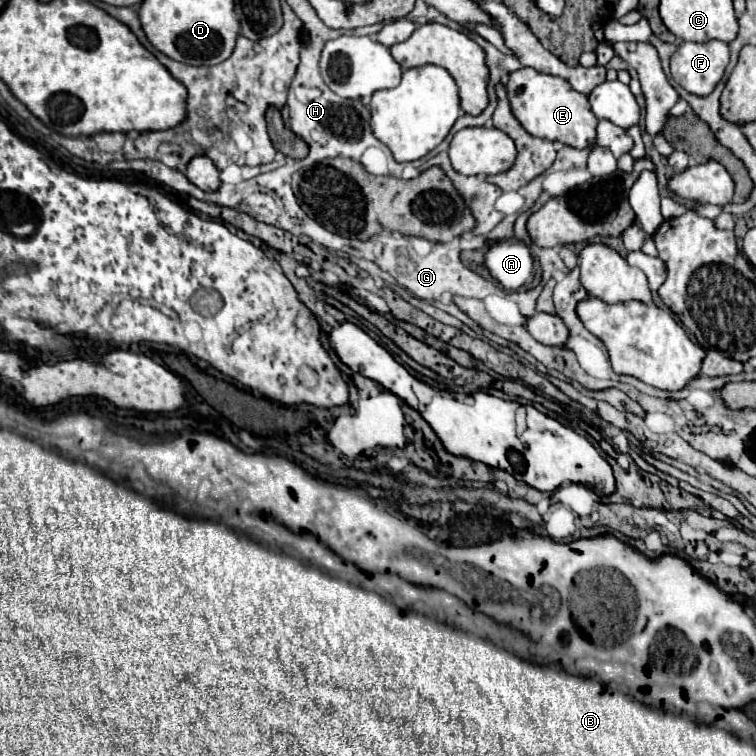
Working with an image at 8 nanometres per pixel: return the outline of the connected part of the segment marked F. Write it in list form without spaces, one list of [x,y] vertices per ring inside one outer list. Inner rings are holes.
[[[724,41],[682,43],[670,59],[672,79],[694,95],[710,95],[728,65],[728,45]]]

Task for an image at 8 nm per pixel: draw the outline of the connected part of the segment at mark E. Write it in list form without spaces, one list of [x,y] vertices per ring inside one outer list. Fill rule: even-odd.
[[[524,67],[508,75],[506,97],[510,103],[512,115],[532,137],[560,141],[576,149],[594,145],[594,127],[598,125],[598,119],[590,111],[588,97],[574,91],[566,79]]]

